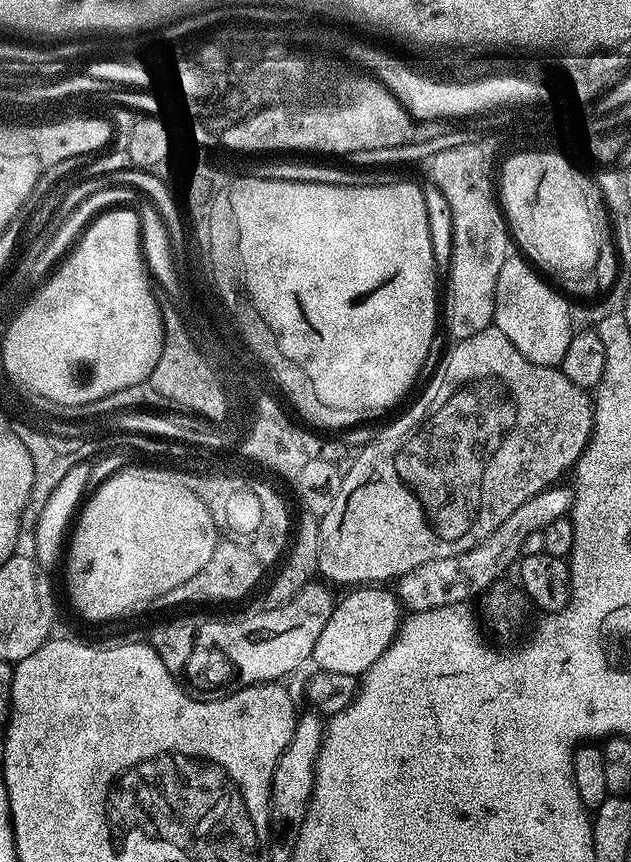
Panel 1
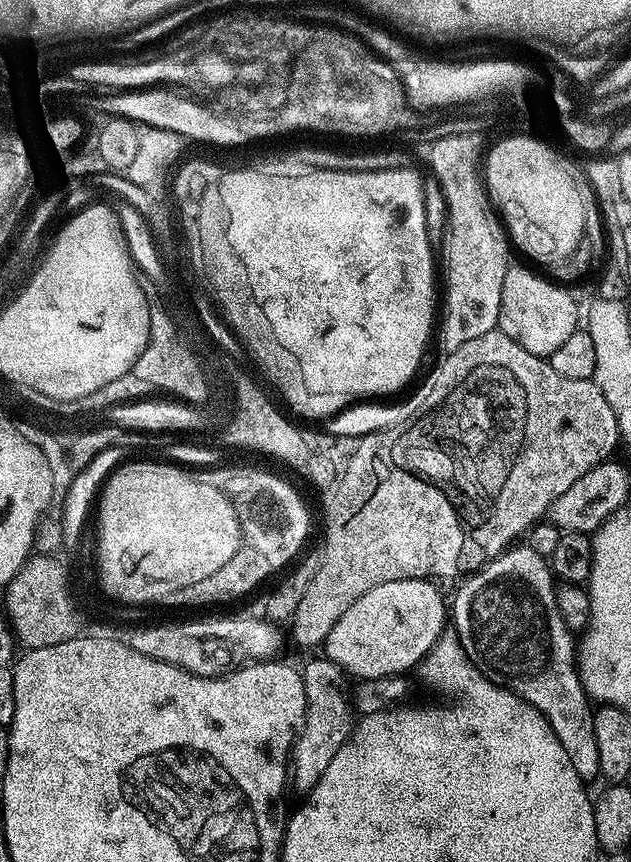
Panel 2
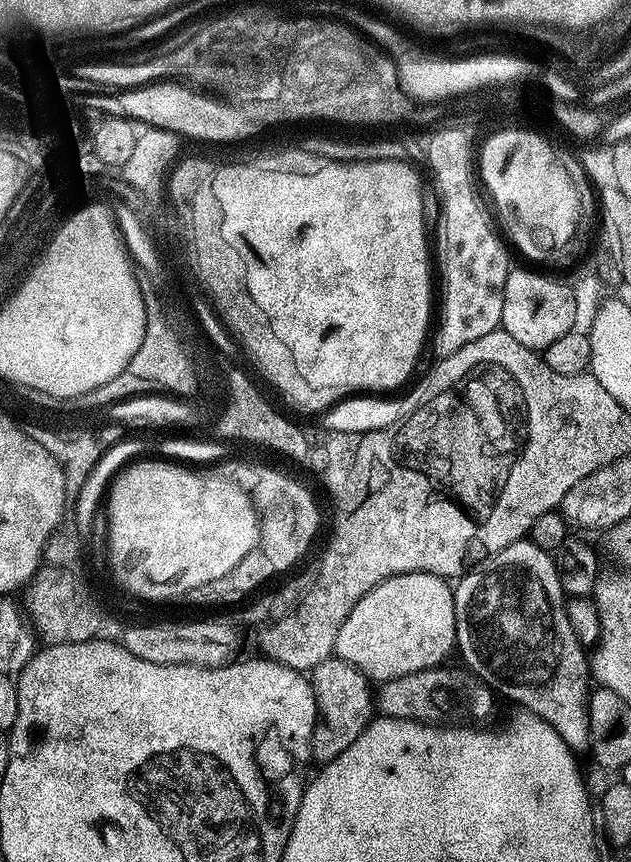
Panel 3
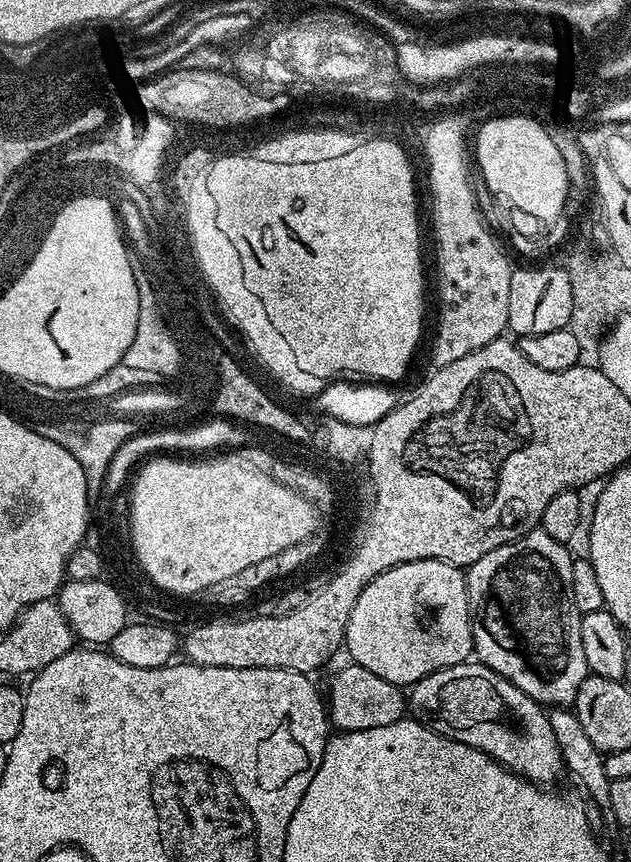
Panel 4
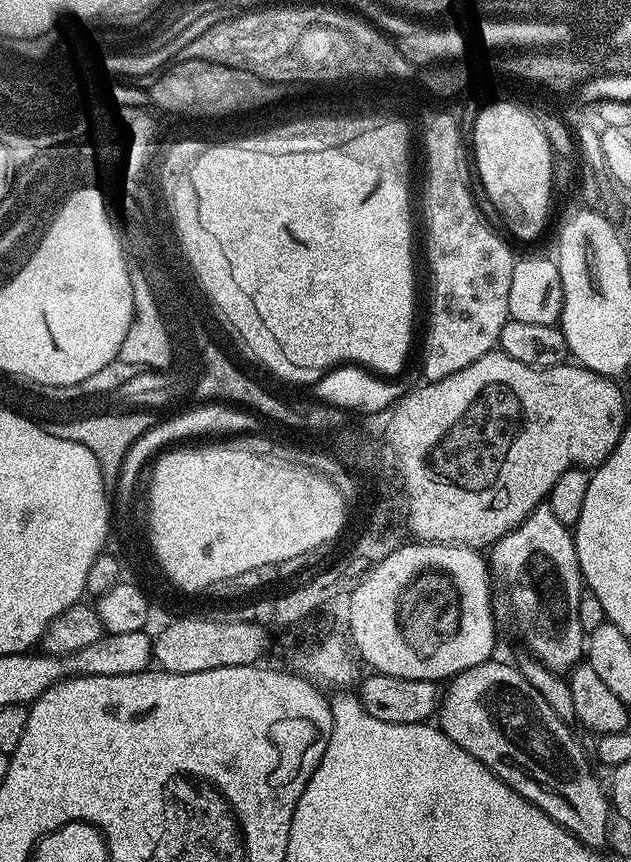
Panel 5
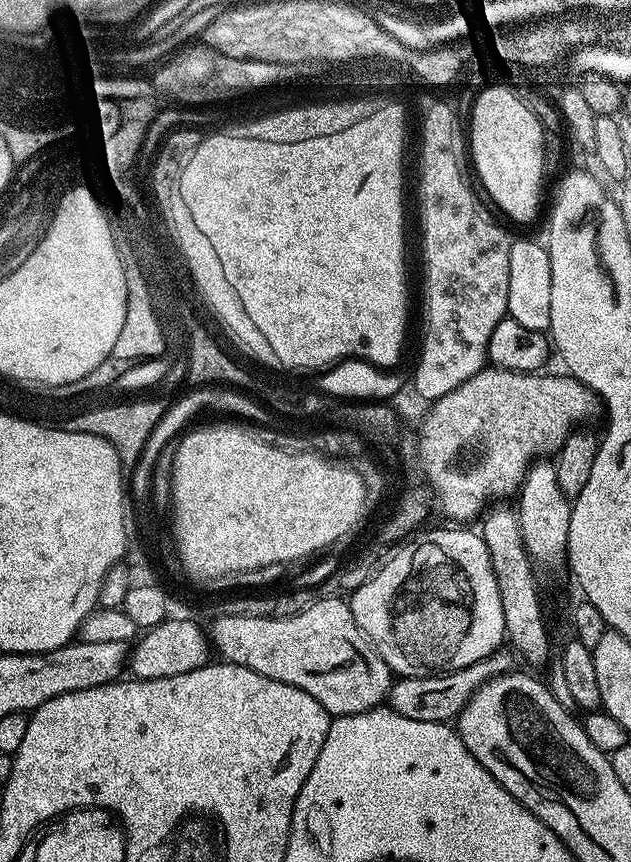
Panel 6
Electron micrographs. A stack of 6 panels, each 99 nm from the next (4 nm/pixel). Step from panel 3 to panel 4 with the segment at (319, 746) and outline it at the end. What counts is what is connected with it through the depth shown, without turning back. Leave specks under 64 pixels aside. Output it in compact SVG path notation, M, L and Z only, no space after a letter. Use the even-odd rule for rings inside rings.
M345 664L345 668L337 670L328 692L326 688L326 711L333 729L340 732L357 732L370 730L374 726L390 726L405 719L406 696L401 685L386 682L378 678L378 674L370 674L370 670L357 664Z

